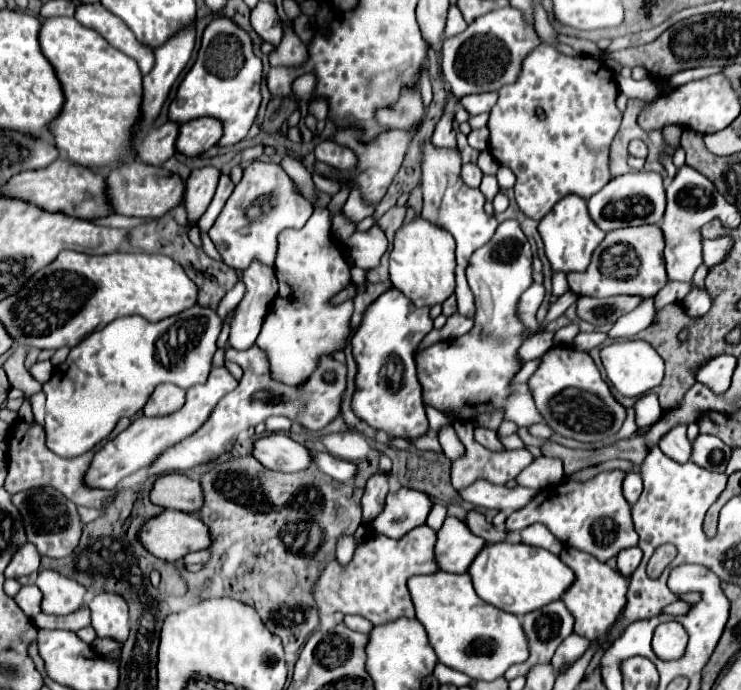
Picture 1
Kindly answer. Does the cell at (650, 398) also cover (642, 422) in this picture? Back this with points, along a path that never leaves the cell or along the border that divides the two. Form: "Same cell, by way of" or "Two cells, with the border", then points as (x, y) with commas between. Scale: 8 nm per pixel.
Same cell, by way of (647, 410)

